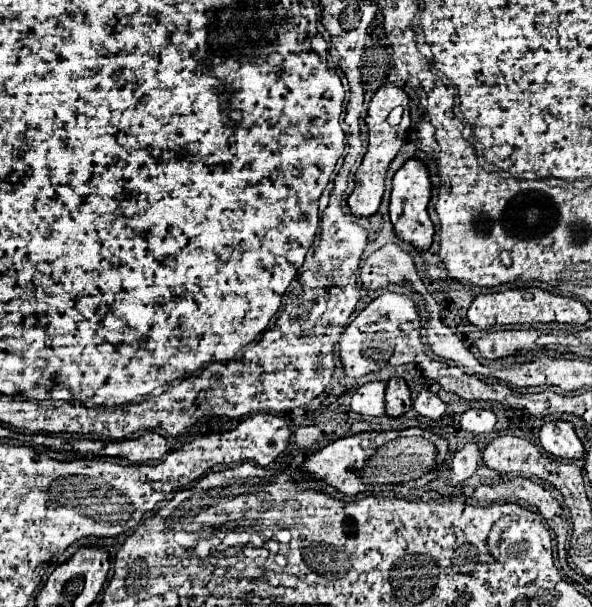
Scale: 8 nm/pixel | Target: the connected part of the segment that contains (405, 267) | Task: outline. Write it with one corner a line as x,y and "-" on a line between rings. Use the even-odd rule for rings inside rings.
388,243
380,249
376,249
362,267
360,273
360,281
366,289
380,289
386,283
382,283
382,275
380,273
394,273
392,281
386,283
414,283
418,281
418,271
414,265
414,259
410,253
406,253
404,249
400,249
396,243

